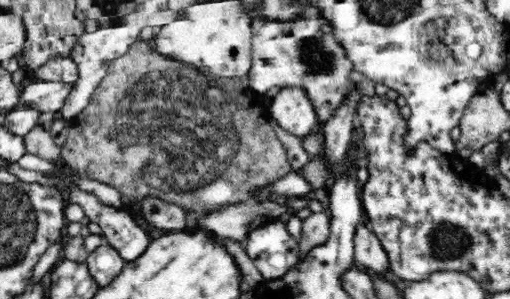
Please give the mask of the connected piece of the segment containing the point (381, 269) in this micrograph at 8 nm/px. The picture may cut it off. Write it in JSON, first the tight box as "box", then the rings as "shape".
{"box":[354,217,391,277],"shape":[[[366,217],[358,221],[354,238],[354,264],[358,268],[391,277],[386,253],[380,240],[367,224]]]}

